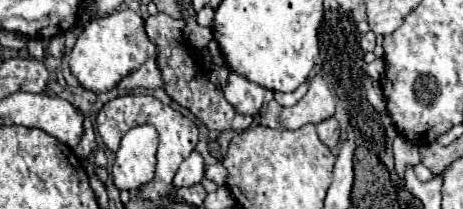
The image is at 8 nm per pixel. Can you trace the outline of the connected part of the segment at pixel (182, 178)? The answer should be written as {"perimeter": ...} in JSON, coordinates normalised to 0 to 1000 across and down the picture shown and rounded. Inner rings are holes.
{"perimeter":[[[417,718],[400,756],[400,775],[391,785],[374,871],[378,871],[378,890],[417,890],[417,880],[430,880],[438,861],[438,833],[443,833],[438,746],[425,718]]]}

